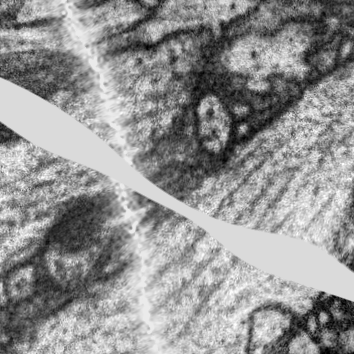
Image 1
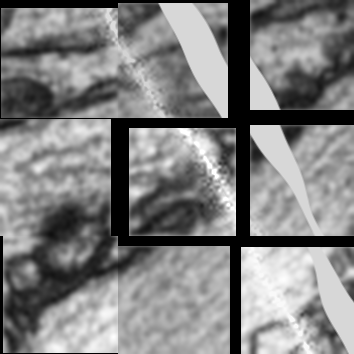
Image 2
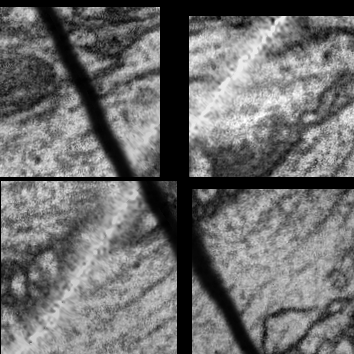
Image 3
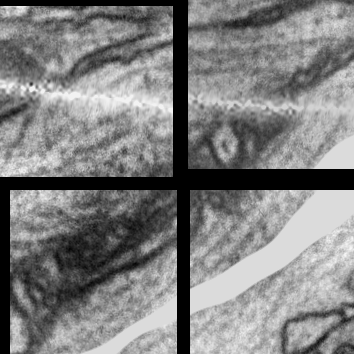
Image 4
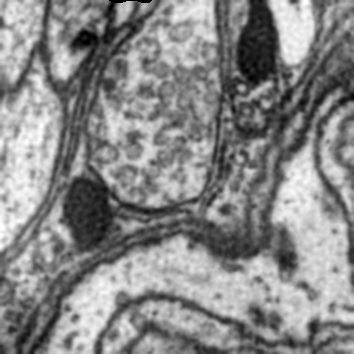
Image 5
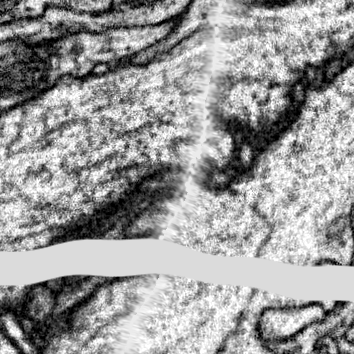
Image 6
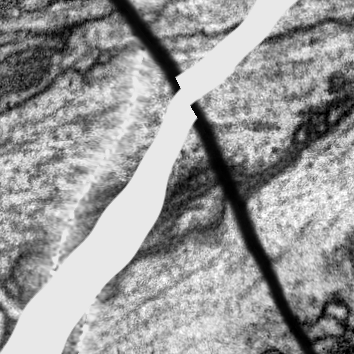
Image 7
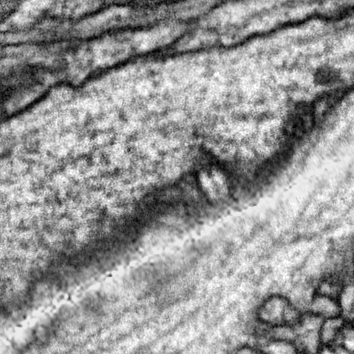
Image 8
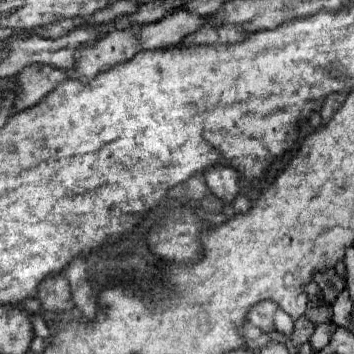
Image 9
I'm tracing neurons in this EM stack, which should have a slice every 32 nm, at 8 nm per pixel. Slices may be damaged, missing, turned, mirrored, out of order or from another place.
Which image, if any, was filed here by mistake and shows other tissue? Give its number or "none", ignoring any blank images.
5

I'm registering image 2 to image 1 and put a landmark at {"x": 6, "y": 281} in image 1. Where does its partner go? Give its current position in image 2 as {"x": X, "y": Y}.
{"x": 7, "y": 271}

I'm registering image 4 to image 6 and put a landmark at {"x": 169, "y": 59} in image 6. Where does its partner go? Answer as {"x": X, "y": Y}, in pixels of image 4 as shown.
{"x": 151, "y": 59}

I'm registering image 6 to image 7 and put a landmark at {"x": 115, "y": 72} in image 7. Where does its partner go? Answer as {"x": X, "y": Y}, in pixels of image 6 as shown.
{"x": 109, "y": 81}

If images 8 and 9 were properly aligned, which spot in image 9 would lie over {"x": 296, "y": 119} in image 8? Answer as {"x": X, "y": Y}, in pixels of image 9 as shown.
{"x": 303, "y": 114}

